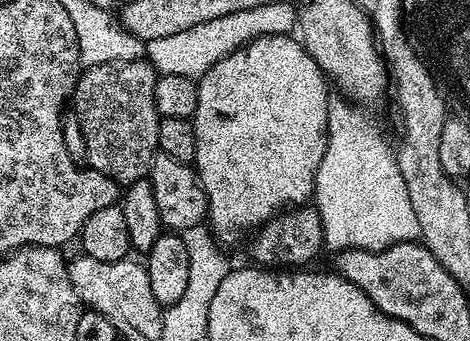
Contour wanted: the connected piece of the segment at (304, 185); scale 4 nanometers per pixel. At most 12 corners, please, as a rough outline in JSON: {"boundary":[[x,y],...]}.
{"boundary":[[292,34],[198,85],[222,245],[313,199],[327,76]]}

